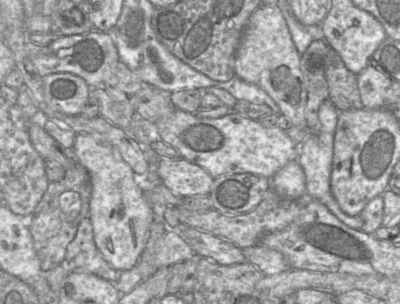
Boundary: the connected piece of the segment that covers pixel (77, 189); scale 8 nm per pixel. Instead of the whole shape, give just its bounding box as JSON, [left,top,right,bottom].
[27,162,91,271]

